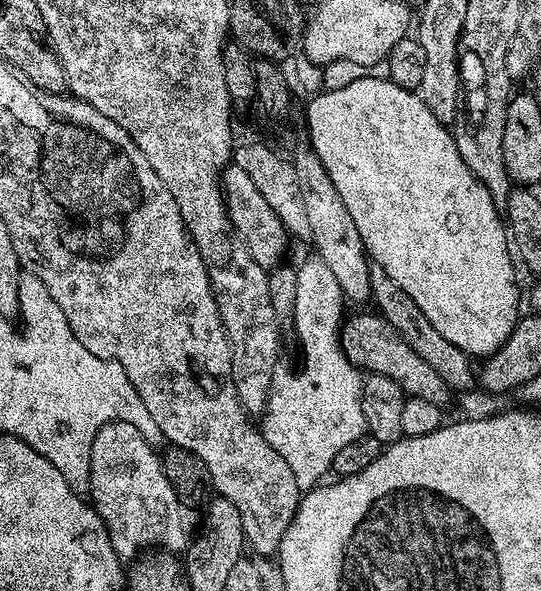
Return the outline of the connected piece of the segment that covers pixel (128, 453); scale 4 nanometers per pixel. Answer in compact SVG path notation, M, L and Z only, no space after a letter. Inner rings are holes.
M113 420L110 424L104 425L96 434L92 442L92 474L88 496L108 530L116 554L123 561L133 561L139 554L153 549L150 548L153 544L158 547L155 549L165 550L170 554L182 554L185 553L192 539L191 509L186 508L180 502L176 490L172 490L172 482L168 482L164 474L155 445L146 441L144 434L130 427L128 422Z

